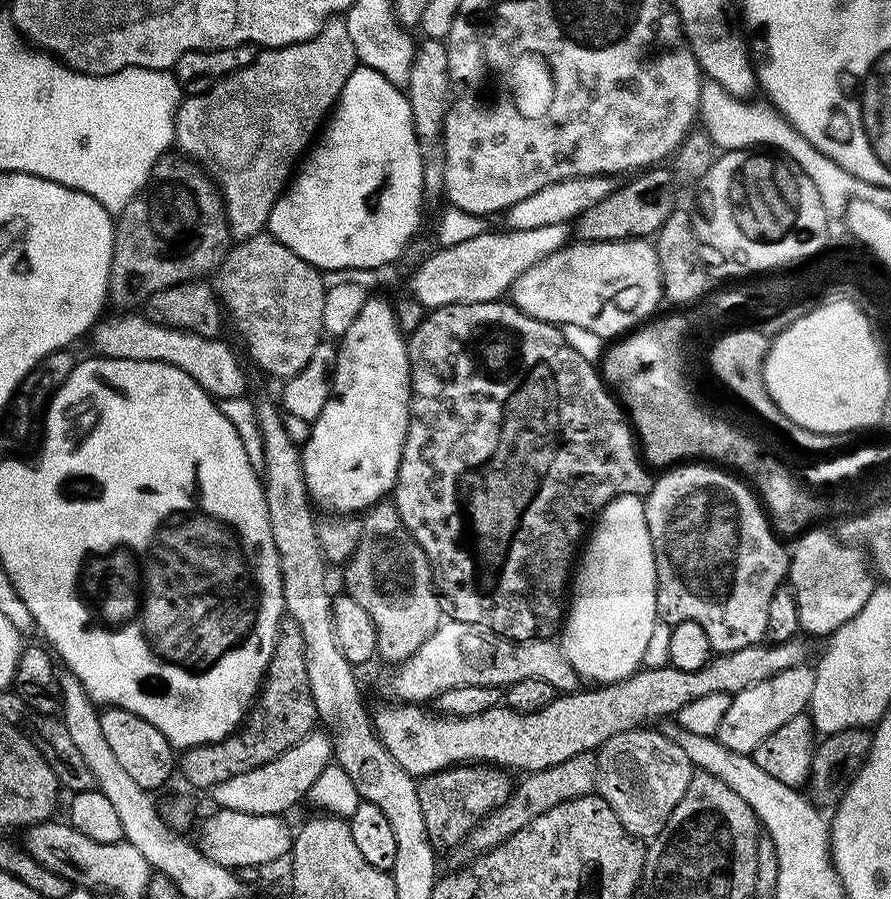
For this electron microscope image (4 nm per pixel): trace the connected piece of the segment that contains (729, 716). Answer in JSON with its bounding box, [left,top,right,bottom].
[718,664,815,754]

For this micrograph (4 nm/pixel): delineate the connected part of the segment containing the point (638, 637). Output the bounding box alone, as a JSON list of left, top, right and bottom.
[558,496,656,686]

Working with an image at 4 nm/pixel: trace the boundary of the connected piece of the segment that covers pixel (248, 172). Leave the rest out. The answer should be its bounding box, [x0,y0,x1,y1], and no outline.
[175,18,357,241]

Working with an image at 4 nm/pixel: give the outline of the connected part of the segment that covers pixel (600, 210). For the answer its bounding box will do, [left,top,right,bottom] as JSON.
[574,166,674,242]

